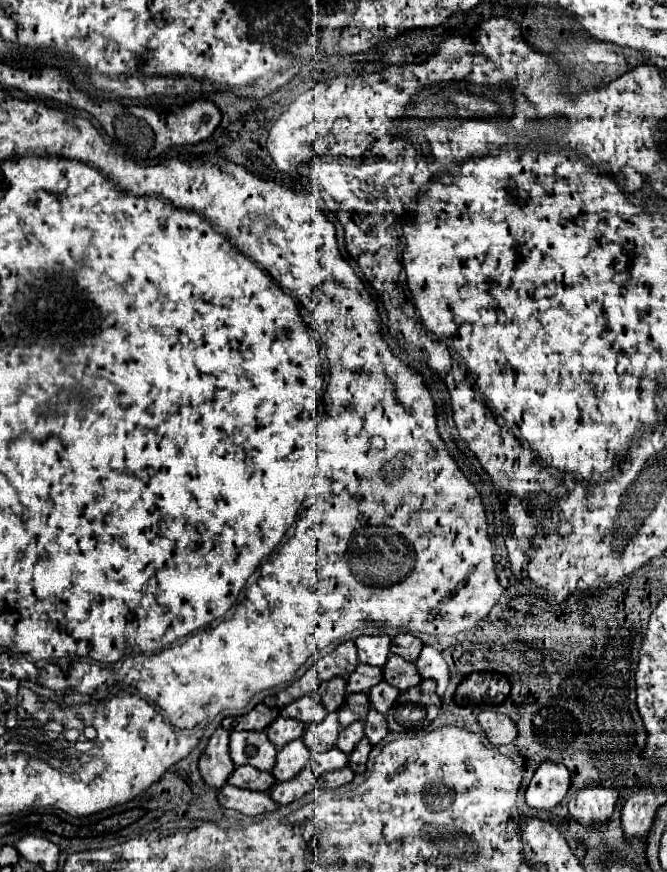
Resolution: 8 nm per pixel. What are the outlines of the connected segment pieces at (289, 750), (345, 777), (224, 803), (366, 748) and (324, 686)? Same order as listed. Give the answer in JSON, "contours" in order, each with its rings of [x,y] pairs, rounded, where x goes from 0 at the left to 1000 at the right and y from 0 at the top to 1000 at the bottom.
{"contours":[[[[453,846],[429,853],[426,858],[417,860],[417,867],[414,867],[414,878],[408,881],[408,888],[417,897],[429,897],[435,894],[438,890],[444,890],[456,876],[465,872],[465,860],[462,856],[456,853]]],[[[519,878],[519,881],[510,881],[510,883],[504,883],[504,885],[486,888],[483,892],[489,894],[489,904],[510,904],[510,901],[516,901],[516,899],[528,897],[531,885],[528,885],[528,883]]],[[[345,899],[327,906],[327,920],[333,927],[345,927],[369,936],[387,936],[396,931],[417,929],[417,922],[402,913],[402,908],[378,908]]],[[[552,846],[540,849],[540,853],[531,858],[531,862],[525,865],[522,869],[522,878],[534,885],[534,888],[543,888],[549,883],[549,872],[552,872],[552,865],[555,865],[558,856],[552,851]]],[[[498,778],[492,782],[483,782],[474,796],[477,796],[480,807],[489,812],[489,817],[504,817],[510,807],[516,807],[516,800],[519,800],[519,780]]]]}

